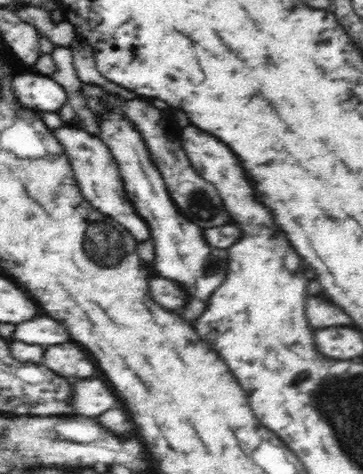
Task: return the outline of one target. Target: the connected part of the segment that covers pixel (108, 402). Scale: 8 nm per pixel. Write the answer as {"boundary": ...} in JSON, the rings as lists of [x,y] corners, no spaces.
{"boundary":[[[78,381],[72,385],[72,407],[74,415],[98,417],[104,411],[112,409],[118,399],[114,391],[104,381]]]}

